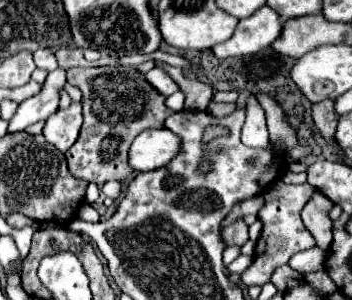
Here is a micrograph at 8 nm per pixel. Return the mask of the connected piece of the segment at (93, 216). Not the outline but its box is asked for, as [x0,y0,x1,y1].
[78,203,100,222]

